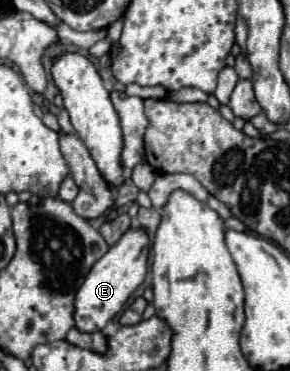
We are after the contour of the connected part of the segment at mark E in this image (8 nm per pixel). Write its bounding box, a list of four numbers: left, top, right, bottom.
[74,229,148,333]

